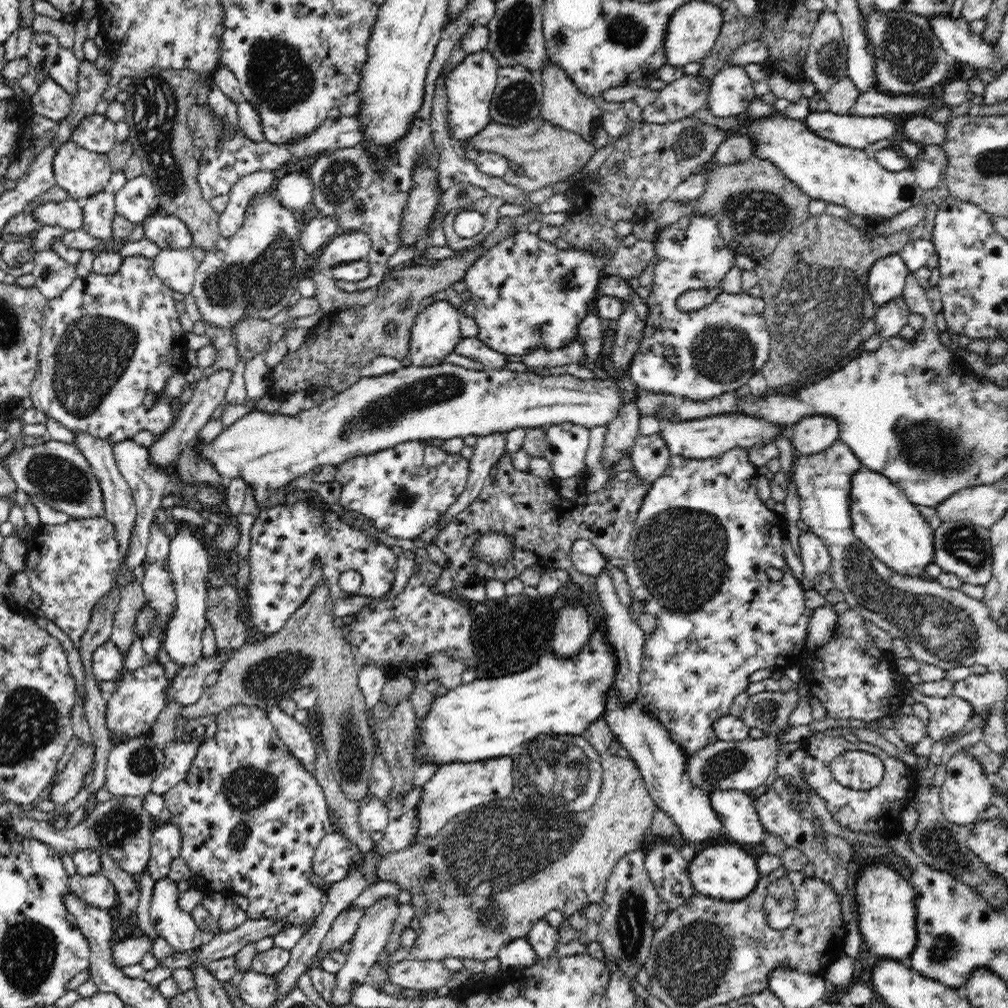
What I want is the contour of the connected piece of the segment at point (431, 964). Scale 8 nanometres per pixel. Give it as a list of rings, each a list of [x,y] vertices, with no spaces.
[[[405,960],[387,970],[389,982],[418,991],[436,991],[449,983],[456,983],[456,972],[444,966],[443,961]]]

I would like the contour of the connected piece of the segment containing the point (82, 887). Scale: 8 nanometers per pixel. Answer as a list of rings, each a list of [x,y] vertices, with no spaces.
[[[101,873],[70,876],[69,889],[85,900],[90,906],[114,911],[118,903],[115,886]]]

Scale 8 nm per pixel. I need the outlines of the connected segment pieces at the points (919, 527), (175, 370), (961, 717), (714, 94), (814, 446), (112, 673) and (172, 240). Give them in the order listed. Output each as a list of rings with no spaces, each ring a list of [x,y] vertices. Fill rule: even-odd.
[[[863,467],[850,474],[850,522],[852,534],[862,541],[878,560],[900,575],[919,577],[923,574],[924,566],[934,562],[934,533],[930,524],[898,485],[882,473]]]
[[[142,256],[123,258],[120,268],[114,274],[102,275],[90,272],[86,277],[76,277],[74,282],[66,290],[63,290],[61,295],[58,295],[58,298],[50,299],[43,310],[41,320],[43,333],[40,350],[38,351],[38,370],[31,387],[33,406],[43,412],[47,418],[54,418],[56,422],[60,422],[68,430],[86,432],[111,444],[132,439],[140,430],[149,430],[156,436],[165,433],[174,424],[178,413],[175,398],[165,394],[167,380],[174,374],[184,375],[188,370],[185,361],[185,350],[188,348],[186,345],[187,333],[182,330],[182,325],[179,321],[180,314],[176,311],[176,302],[172,297],[172,293],[173,290],[167,287],[153,271],[153,258],[143,258]],[[147,390],[153,393],[155,397],[151,408],[146,408],[144,405]]]
[[[912,695],[916,703],[924,704],[930,712],[926,733],[932,740],[942,740],[961,730],[976,711],[968,701],[950,695],[947,697]]]
[[[728,65],[710,80],[707,109],[718,118],[738,116],[756,98],[753,82],[745,67]]]
[[[826,415],[804,417],[793,424],[789,439],[792,448],[800,454],[816,454],[839,439],[838,423]]]
[[[108,640],[96,648],[93,653],[91,670],[97,680],[114,680],[124,672],[124,669],[124,654],[114,642]]]
[[[154,210],[138,224],[143,228],[144,238],[152,241],[161,250],[193,248],[193,237],[184,222],[174,215],[162,215]]]

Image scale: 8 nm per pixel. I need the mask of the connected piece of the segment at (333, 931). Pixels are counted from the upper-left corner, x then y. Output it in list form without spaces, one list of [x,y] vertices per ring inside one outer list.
[[[352,904],[348,908],[344,908],[338,916],[334,919],[326,938],[322,941],[320,950],[315,956],[313,966],[318,967],[318,958],[322,954],[326,954],[328,950],[334,950],[334,948],[340,948],[342,944],[351,940],[351,937],[356,934],[359,922],[364,916],[366,908],[362,908]]]

